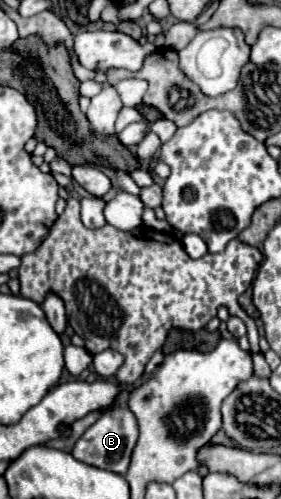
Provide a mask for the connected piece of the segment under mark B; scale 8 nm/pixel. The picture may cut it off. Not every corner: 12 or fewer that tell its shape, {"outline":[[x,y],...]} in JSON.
{"outline":[[128,406],[102,414],[72,456],[126,474],[138,438]]}

